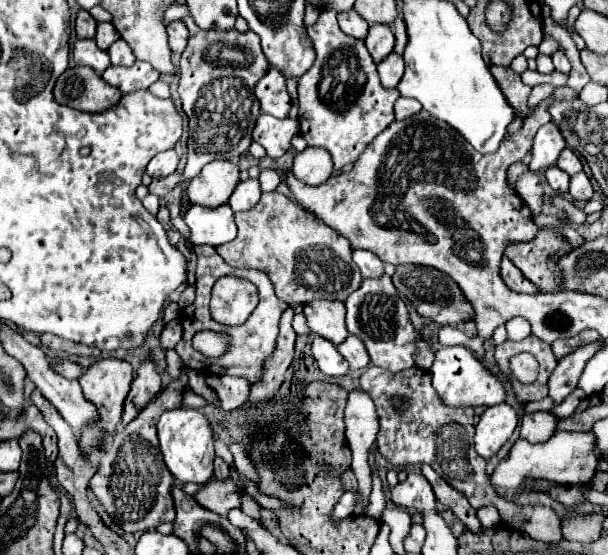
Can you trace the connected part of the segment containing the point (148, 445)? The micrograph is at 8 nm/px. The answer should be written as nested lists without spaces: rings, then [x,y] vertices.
[[[181,373],[181,377],[173,379],[129,425],[117,431],[117,435],[113,437],[113,445],[103,453],[101,465],[89,483],[103,509],[125,533],[143,533],[155,529],[159,523],[171,523],[175,519],[175,503],[171,497],[175,477],[165,467],[159,443],[155,443],[155,425],[161,413],[181,407],[185,383],[187,375]]]

